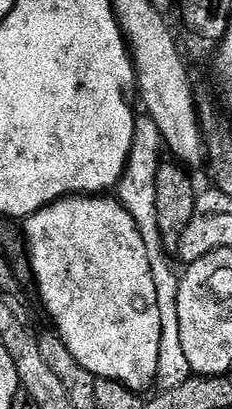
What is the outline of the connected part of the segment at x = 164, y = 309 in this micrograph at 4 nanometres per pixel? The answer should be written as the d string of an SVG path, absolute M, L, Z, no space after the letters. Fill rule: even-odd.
M147 115L137 116L128 165L124 168L124 174L120 176L118 186L118 199L134 219L146 243L146 251L150 255L150 269L154 275L154 287L158 291L158 311L162 315L162 343L158 353L158 375L155 388L160 391L182 387L182 383L186 383L194 375L190 367L190 359L186 359L186 351L182 349L182 335L178 327L180 277L172 270L172 265L168 262L169 254L165 250L164 240L158 231L156 180L162 164L160 152L165 152L165 149L164 137L158 131L158 123L154 123L154 119Z

